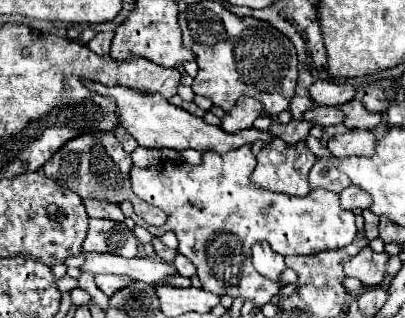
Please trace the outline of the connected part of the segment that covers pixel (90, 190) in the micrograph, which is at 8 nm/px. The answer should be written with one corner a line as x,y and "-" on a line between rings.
86,132
80,134
78,138
68,140
44,166
42,172
52,178
54,182
58,182
60,186
66,186
68,190
72,190
74,194
78,194
80,198
96,198
96,200
104,200
104,202
124,202
130,200
134,204
134,210
138,216
142,216
146,220
146,224
152,226
162,226
166,222
166,214
146,202
142,202
130,188
130,166
132,166
132,158
128,152
124,152
124,148
120,146
120,142
116,140
116,136
112,132

